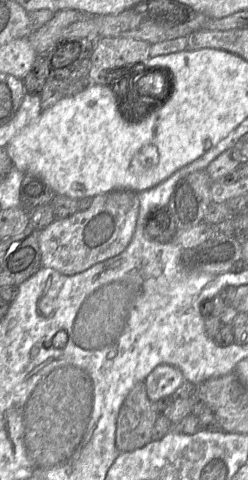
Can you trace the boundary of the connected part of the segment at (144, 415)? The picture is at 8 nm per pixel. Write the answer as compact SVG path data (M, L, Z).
M144 381L135 384L125 398L116 423L116 447L120 453L142 448L152 441L152 431L160 415L147 395Z

